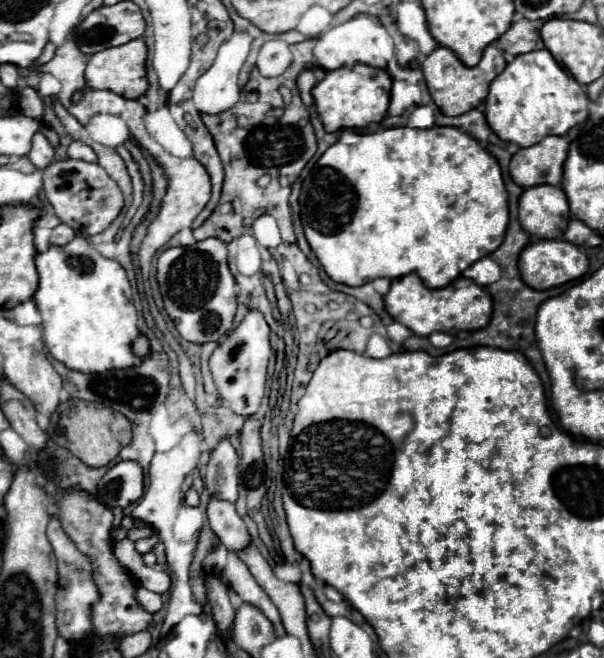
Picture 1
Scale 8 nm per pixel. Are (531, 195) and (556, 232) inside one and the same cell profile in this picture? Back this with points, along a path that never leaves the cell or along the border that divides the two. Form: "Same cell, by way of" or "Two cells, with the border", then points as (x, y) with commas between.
Same cell, by way of (542, 215)

